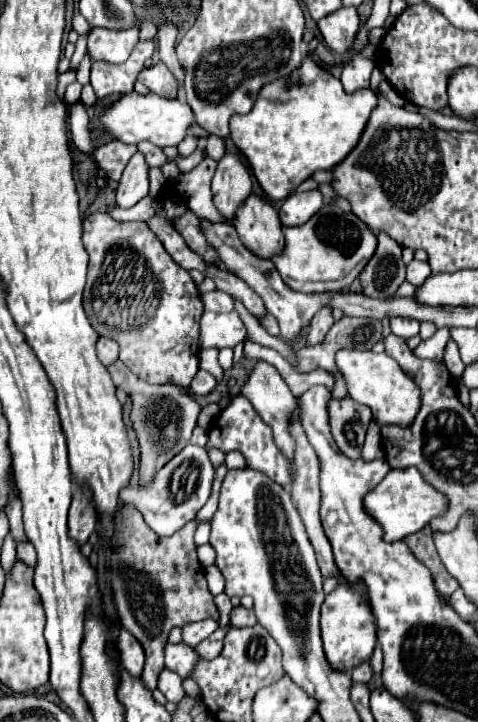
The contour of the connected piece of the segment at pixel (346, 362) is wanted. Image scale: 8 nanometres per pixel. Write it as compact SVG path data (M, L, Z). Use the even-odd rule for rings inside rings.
M337 351L335 355L337 367L347 383L347 391L351 399L357 403L367 405L373 411L373 417L379 425L391 423L407 427L411 425L411 419L415 417L415 411L419 409L419 387L401 371L397 363L393 363L391 357L385 353L375 355L371 351Z

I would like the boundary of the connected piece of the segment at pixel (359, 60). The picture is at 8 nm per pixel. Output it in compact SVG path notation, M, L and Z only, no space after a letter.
M355 57L351 63L347 63L343 67L343 73L341 73L341 83L343 83L345 91L353 93L357 89L369 87L373 67L375 65L369 59L363 59L363 57Z

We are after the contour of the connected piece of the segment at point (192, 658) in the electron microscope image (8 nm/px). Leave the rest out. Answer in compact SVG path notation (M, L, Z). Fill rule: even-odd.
M177 643L165 645L165 667L173 673L177 673L179 677L189 677L195 663L199 661L199 655L195 655L195 649L185 645L185 643Z

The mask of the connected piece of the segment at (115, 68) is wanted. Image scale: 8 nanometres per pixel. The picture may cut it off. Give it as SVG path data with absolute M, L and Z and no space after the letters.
M139 41L125 63L107 63L91 59L91 85L99 99L107 95L125 95L133 91L137 73L145 67L145 61L153 57L155 41Z

